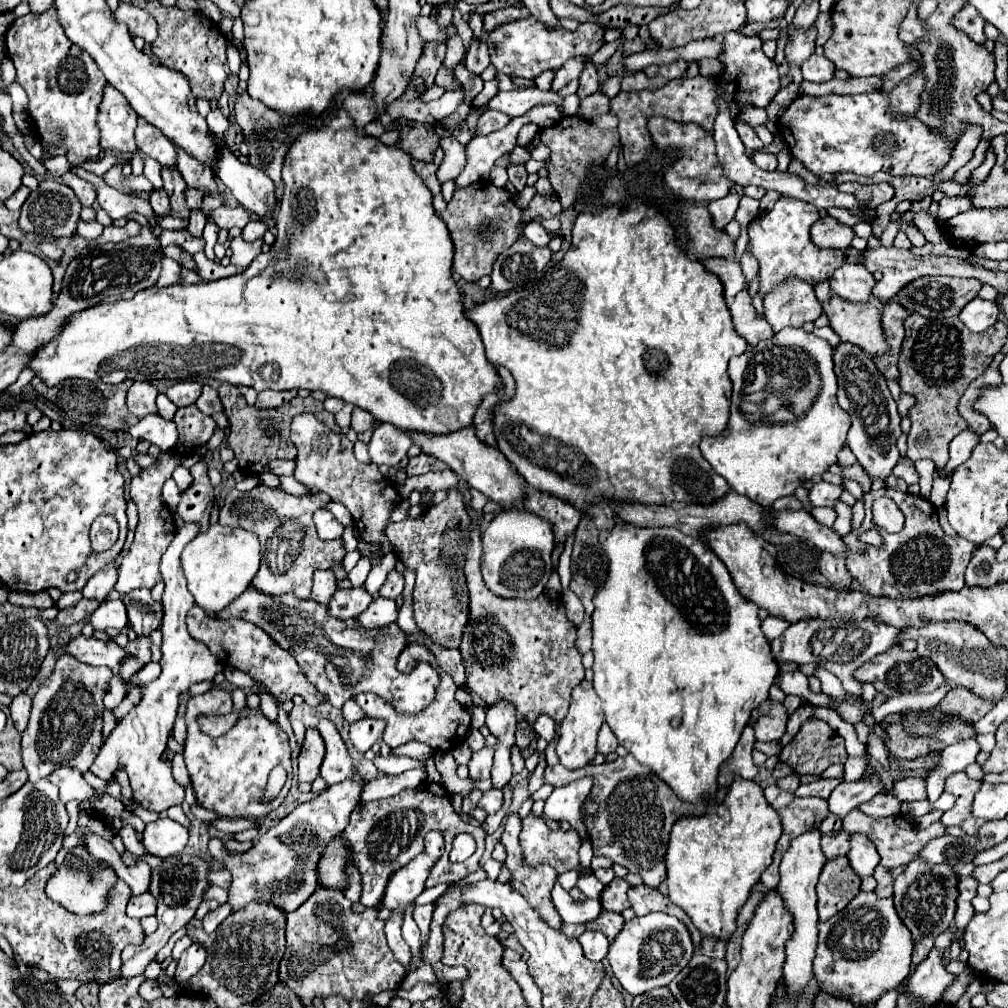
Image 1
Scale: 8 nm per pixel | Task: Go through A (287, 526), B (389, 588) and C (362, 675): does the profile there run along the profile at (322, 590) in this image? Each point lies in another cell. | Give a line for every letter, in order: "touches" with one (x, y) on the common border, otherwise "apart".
A: touches (312, 579)
B: apart
C: touches (317, 601)

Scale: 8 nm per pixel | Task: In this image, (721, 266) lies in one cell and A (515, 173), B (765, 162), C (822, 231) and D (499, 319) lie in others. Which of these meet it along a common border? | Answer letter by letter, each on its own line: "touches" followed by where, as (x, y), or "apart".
A: apart
B: apart
C: apart
D: touches (716, 277)

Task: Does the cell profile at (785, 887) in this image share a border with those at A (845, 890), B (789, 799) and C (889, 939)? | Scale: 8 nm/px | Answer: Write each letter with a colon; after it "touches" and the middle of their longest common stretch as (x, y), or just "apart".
A: touches (815, 892)
B: touches (787, 849)
C: touches (815, 948)

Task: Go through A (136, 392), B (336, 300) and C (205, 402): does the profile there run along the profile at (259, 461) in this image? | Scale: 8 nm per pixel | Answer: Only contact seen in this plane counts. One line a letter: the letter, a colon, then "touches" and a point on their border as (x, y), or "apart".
A: apart
B: touches (230, 382)
C: touches (221, 400)

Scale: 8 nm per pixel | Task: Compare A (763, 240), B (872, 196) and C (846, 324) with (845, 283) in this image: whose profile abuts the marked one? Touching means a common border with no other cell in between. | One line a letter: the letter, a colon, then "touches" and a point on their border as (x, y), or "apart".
A: touches (837, 268)
B: apart
C: touches (848, 300)

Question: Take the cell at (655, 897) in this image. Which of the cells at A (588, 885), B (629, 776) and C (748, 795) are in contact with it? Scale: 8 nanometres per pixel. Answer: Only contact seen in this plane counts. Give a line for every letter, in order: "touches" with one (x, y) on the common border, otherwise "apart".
A: apart
B: touches (650, 886)
C: touches (687, 915)

